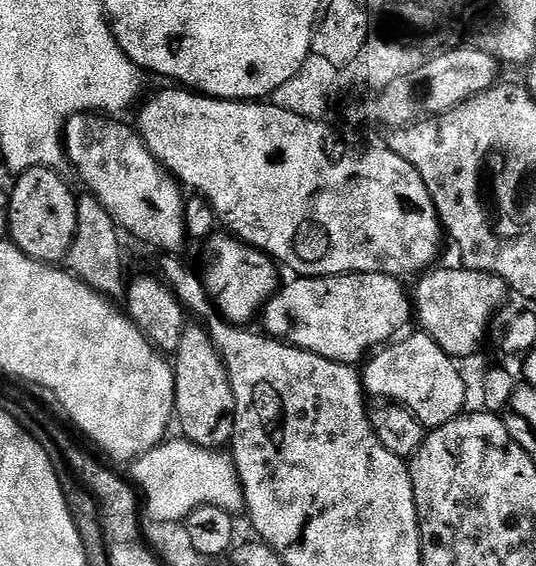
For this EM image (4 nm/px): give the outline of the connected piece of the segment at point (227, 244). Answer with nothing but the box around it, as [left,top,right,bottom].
[202,234,281,324]

